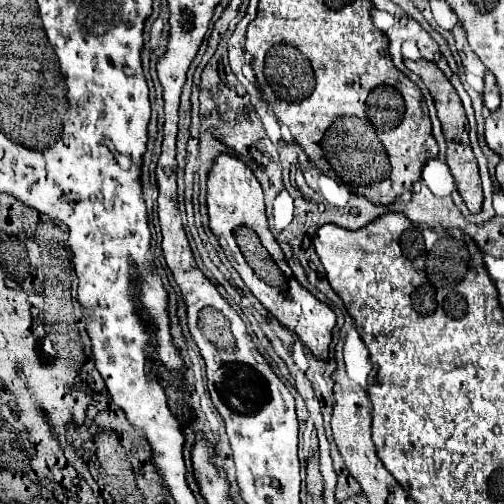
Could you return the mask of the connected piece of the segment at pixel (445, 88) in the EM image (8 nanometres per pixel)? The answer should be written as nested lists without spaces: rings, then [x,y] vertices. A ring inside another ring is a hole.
[[[418,59],[418,61],[406,61],[406,67],[410,71],[414,71],[426,83],[426,87],[430,89],[430,93],[434,97],[434,103],[436,103],[436,109],[438,109],[438,119],[442,123],[442,131],[444,131],[444,137],[446,137],[446,143],[448,143],[446,161],[448,161],[448,167],[450,167],[450,171],[456,179],[456,187],[458,187],[466,207],[470,209],[470,213],[480,213],[484,195],[482,195],[482,185],[480,185],[480,175],[478,175],[478,163],[476,163],[476,157],[472,153],[472,145],[468,141],[470,125],[468,125],[468,119],[466,119],[466,113],[464,113],[464,107],[462,107],[462,101],[460,101],[458,93],[454,91],[452,83],[446,79],[446,75],[436,67],[436,63]]]

